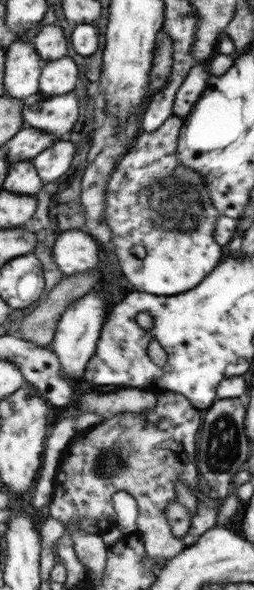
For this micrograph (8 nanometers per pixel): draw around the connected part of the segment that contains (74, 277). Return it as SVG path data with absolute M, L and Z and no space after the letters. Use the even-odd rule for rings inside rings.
M97 270L64 275L61 281L48 291L45 301L24 316L18 330L19 337L42 348L50 346L60 315L72 300L93 289L99 282L99 276Z

